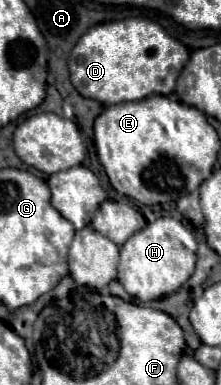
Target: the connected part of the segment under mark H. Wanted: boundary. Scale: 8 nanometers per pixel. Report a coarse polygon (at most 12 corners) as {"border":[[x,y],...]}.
{"border":[[170,215],[121,245],[117,277],[143,303],[197,267],[202,228]]}

